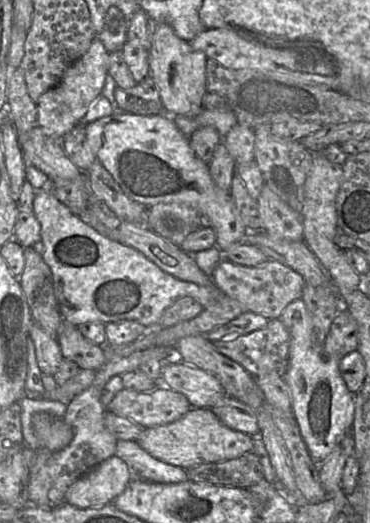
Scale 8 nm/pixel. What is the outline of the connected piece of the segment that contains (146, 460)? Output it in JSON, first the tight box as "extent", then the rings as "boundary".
{"extent":[115,440,188,483],"boundary":[[[118,440],[115,456],[125,461],[133,473],[133,478],[157,483],[188,481],[186,470],[153,457],[135,440]]]}

